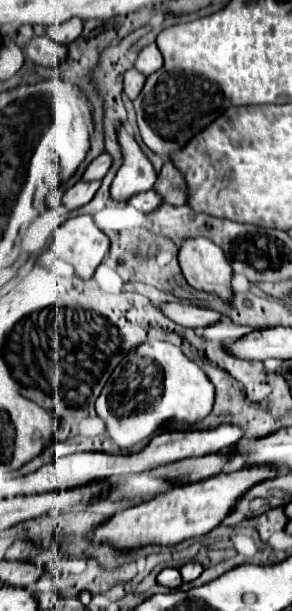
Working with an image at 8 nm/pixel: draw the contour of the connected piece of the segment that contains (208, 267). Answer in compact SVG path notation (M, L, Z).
M205 237L183 241L179 251L179 263L187 283L193 289L211 293L225 303L233 301L233 269L229 267L223 251L213 241Z

